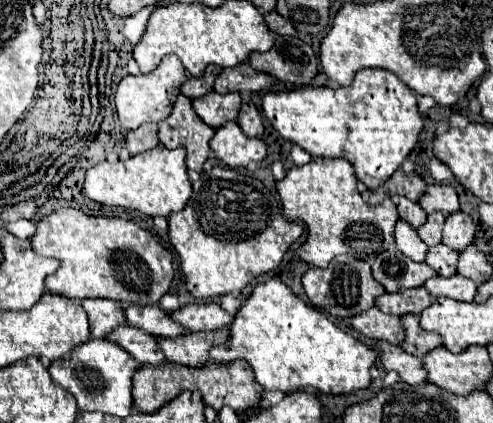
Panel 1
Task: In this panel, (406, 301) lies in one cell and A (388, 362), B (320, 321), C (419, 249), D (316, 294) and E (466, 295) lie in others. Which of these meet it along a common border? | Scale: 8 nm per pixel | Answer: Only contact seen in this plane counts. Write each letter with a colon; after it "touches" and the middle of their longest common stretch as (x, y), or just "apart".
A: apart
B: apart
C: apart
D: touches (377, 297)
E: touches (427, 291)

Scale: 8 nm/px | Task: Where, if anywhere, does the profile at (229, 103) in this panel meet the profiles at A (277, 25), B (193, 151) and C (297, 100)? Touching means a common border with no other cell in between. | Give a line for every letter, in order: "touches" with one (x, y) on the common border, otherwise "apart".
A: apart
B: touches (199, 117)
C: apart

